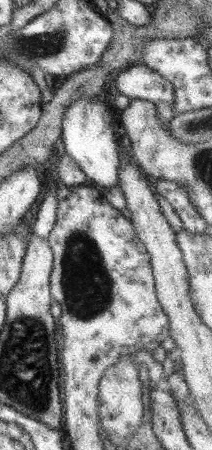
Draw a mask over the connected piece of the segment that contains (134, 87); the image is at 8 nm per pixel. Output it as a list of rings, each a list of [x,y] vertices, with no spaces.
[[[136,63],[111,76],[112,87],[130,100],[151,102],[157,109],[158,120],[170,123],[174,113],[174,85],[156,69]]]

